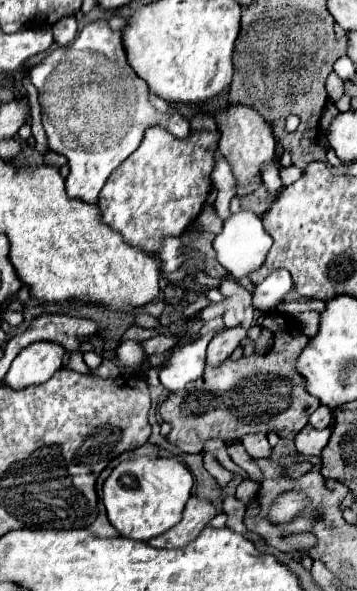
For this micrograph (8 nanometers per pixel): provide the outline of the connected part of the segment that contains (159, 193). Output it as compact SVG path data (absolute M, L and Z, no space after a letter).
M149 127L137 151L133 151L107 179L99 193L97 207L101 221L119 231L127 245L159 257L159 247L167 237L179 237L201 213L211 193L211 171L219 131L195 131L179 139L163 127Z

